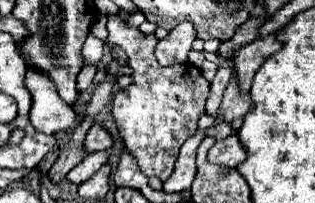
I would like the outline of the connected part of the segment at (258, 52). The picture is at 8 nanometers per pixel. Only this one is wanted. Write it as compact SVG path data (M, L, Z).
M269 34L267 38L255 40L247 46L243 46L235 58L233 58L233 66L235 66L235 76L239 80L239 92L241 94L249 94L251 90L251 82L255 72L261 68L261 64L273 56L277 50L281 48L281 42L275 40L275 34Z

